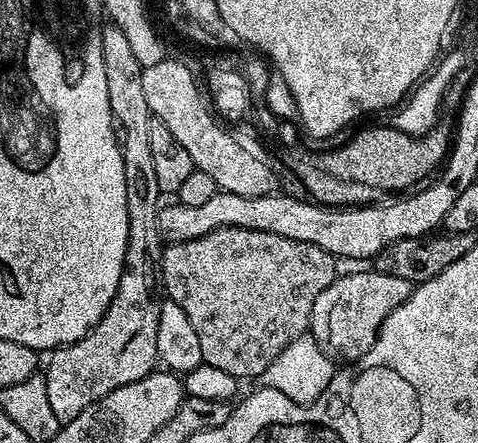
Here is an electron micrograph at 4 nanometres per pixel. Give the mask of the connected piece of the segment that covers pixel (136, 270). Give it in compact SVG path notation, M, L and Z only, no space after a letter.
M114 24L102 27L101 56L105 60L105 84L109 87L111 117L121 131L125 204L129 208L129 240L125 248L123 275L101 320L81 340L50 351L48 358L51 359L48 362L46 359L42 371L45 389L49 405L61 424L85 412L85 408L101 400L101 396L109 396L109 392L149 376L159 362L157 324L161 302L155 299L155 286L157 290L156 274L161 266L161 251L165 242L159 228L161 191L153 165L153 151L149 145L149 128L153 119L141 84L144 67L137 62L128 37Z

